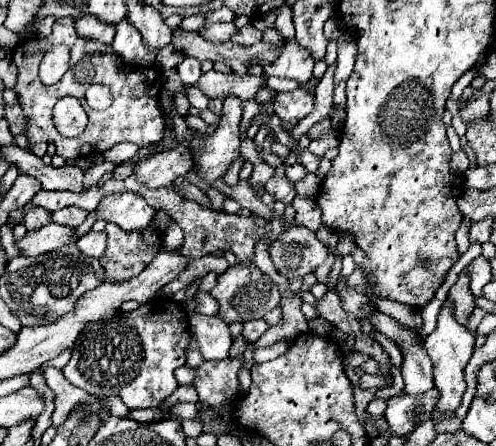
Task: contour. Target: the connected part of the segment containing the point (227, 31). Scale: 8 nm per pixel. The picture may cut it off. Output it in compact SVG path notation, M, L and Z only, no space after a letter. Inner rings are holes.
M217 23L217 25L203 27L203 29L201 29L201 35L203 35L203 37L207 37L209 41L213 41L213 43L229 41L235 33L237 33L235 23Z

